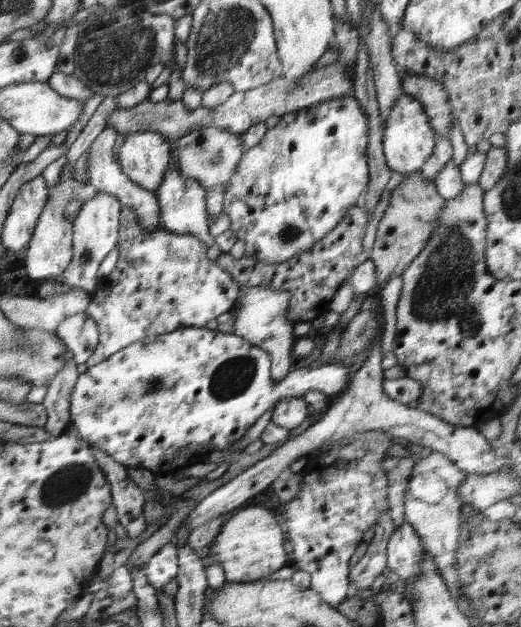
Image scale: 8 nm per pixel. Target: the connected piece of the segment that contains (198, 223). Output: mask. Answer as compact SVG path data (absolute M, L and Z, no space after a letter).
M171 157L164 180L155 192L160 205L160 223L171 233L190 233L206 243L209 247L215 245L215 238L210 234L210 224L207 223L208 214L206 205L207 189L203 188L196 179L183 177L178 169L178 161Z

